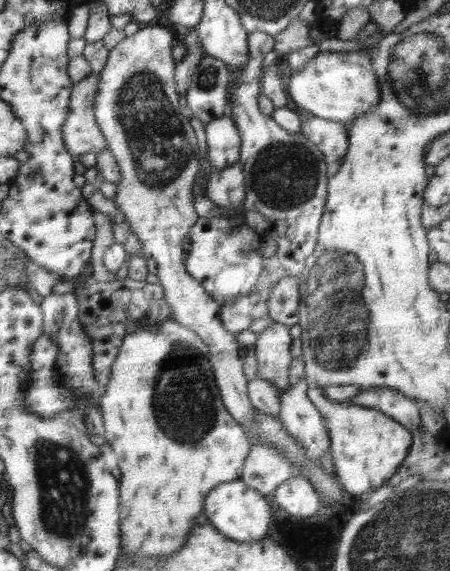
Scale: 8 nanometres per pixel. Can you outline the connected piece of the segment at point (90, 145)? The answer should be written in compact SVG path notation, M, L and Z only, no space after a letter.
M95 73L72 86L70 113L63 125L63 140L68 153L76 158L84 153L98 155L109 151L109 145L94 117L96 94L98 77Z

